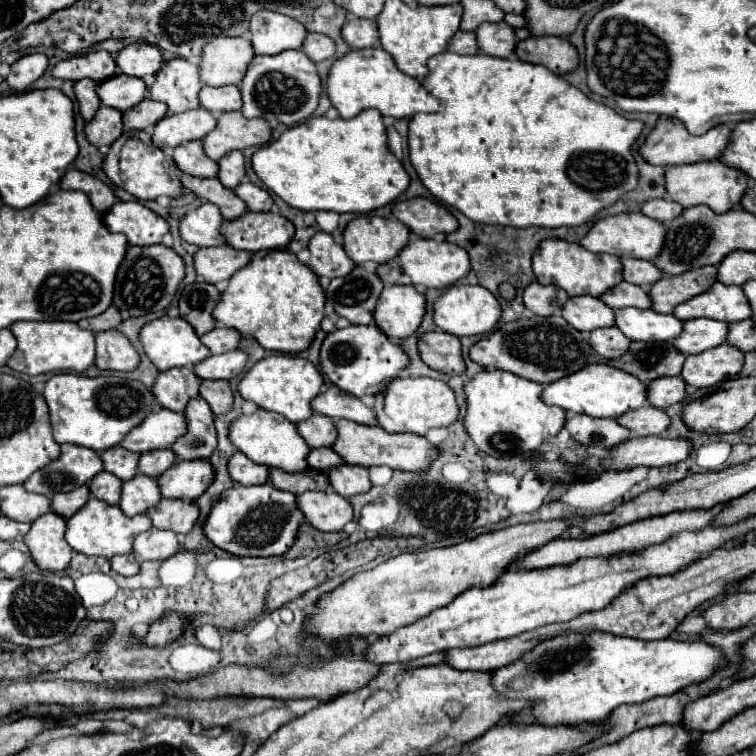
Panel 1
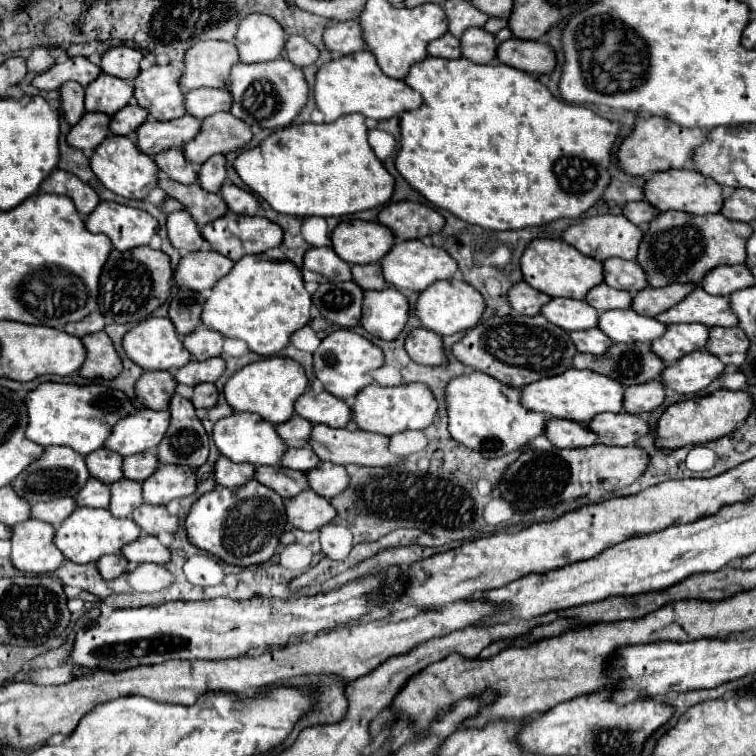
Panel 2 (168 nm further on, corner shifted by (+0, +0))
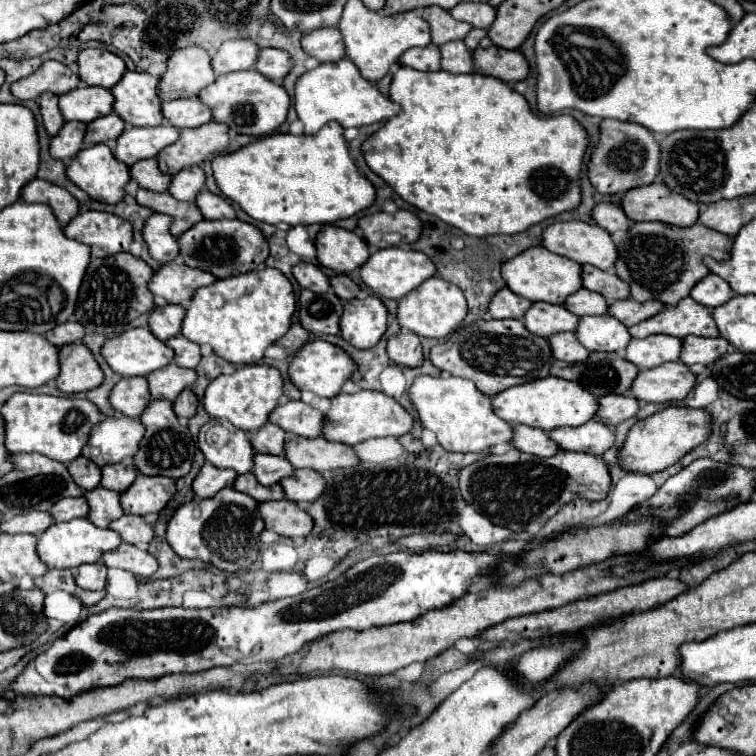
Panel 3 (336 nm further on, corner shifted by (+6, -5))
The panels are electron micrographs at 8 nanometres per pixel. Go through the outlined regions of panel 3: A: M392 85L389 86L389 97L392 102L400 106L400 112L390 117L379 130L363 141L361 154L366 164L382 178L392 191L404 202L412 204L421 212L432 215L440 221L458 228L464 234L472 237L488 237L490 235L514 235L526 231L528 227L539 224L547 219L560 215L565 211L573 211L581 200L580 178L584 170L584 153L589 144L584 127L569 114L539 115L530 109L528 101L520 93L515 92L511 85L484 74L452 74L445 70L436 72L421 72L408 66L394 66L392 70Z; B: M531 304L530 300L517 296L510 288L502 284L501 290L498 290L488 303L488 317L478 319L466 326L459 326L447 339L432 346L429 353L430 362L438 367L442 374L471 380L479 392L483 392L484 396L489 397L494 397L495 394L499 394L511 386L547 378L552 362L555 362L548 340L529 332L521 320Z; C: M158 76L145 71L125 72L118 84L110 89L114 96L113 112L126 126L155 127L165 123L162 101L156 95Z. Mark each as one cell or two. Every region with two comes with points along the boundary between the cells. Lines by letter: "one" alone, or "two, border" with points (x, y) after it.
A: one
B: two, border (487, 317), (504, 318), (520, 319)
C: one

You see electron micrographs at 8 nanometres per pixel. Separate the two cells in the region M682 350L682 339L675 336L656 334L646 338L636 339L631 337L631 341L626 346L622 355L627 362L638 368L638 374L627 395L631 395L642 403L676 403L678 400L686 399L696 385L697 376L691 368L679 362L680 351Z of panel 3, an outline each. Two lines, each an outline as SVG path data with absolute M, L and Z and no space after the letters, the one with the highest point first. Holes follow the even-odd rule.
M656 334L642 339L631 337L622 355L627 362L636 366L638 371L642 371L660 366L665 362L679 361L681 350L681 338Z
M665 362L660 366L639 371L627 395L642 403L676 403L686 399L696 385L697 376L684 363Z

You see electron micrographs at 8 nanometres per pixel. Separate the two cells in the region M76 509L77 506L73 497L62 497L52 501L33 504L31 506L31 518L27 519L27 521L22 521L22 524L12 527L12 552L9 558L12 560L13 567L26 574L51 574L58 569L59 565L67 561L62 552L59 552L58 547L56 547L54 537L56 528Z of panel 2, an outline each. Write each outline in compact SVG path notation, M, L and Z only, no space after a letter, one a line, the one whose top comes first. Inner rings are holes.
M62 497L33 504L31 506L31 518L50 523L53 527L58 528L62 521L65 521L76 509L75 498Z
M30 518L12 527L12 549L9 558L20 572L51 574L67 561L54 543L56 528L50 523Z

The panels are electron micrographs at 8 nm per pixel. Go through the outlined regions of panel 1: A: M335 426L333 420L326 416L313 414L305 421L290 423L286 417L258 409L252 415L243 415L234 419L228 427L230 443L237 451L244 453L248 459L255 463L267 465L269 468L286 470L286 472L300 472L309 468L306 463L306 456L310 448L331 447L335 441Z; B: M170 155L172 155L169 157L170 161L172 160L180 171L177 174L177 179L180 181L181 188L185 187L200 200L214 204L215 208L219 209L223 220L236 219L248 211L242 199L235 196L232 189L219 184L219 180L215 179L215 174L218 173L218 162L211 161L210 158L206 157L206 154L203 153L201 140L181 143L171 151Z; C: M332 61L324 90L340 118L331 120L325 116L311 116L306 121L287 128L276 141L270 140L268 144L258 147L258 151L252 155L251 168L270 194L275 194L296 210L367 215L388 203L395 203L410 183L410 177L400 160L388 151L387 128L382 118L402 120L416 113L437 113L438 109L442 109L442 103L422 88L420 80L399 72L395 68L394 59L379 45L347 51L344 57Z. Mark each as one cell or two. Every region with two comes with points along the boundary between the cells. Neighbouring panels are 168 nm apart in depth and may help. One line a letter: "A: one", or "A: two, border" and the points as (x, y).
A: two, border (296, 424), (295, 429), (298, 434), (311, 447)
B: two, border (180, 172), (193, 176), (214, 178)
C: two, border (383, 116), (375, 108), (365, 108), (349, 118), (340, 118)

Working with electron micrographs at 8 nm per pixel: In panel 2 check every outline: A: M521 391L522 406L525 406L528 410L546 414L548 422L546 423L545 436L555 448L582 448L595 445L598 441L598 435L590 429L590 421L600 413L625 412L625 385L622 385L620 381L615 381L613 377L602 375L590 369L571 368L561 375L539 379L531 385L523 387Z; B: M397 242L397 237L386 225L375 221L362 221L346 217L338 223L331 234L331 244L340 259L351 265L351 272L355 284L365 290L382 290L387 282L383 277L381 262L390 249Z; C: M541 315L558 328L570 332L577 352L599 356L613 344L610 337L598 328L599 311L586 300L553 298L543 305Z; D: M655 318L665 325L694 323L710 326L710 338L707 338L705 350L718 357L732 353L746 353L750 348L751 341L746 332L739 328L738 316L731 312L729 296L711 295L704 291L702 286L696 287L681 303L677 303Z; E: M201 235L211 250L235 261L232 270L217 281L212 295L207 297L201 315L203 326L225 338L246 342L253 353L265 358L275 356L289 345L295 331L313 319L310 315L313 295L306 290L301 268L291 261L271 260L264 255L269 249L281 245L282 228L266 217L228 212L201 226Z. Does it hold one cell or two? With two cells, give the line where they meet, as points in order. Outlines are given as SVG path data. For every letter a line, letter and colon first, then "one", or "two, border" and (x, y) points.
A: two, border (548, 418), (559, 417), (588, 424)
B: two, border (379, 263), (356, 263), (351, 266)
C: two, border (597, 327), (593, 326), (570, 332)
D: two, border (738, 326), (716, 325), (711, 328)
E: two, border (263, 254), (246, 254), (235, 262)

